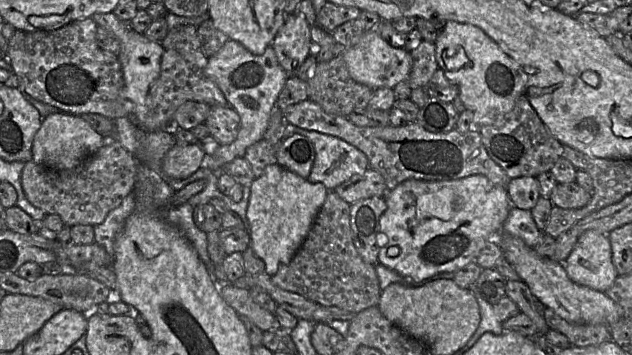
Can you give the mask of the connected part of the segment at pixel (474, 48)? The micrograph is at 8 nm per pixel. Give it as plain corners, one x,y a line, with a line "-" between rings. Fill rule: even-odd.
446,21
434,44
438,67
446,79
457,86
465,108
473,112
473,128
478,131
483,126
499,124
513,109
516,100
526,94
527,74
480,28

